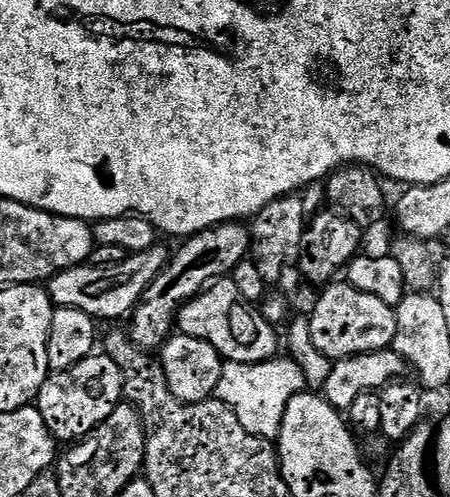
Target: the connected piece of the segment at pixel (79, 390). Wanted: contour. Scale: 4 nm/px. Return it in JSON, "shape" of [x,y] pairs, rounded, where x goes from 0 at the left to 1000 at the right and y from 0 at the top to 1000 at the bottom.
{"shape":[[[211,708],[200,718],[178,724],[167,736],[127,751],[127,765],[116,765],[109,757],[87,785],[82,815],[104,861],[131,865],[131,879],[136,879],[162,877],[153,865],[171,865],[171,861],[158,861],[158,857],[171,857],[171,853],[184,853],[189,871],[193,875],[202,873],[207,861],[224,855],[273,807],[273,753],[269,740],[253,730],[253,724],[238,710]]]}

